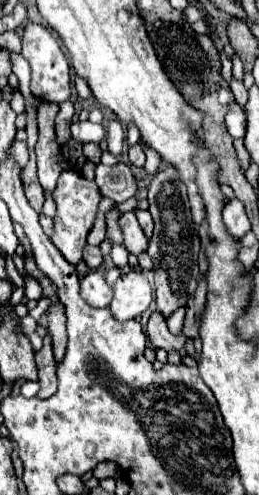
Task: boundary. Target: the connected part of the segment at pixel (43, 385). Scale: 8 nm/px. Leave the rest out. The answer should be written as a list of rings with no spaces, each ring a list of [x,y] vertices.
[[[46,336],[44,338],[44,346],[36,352],[36,366],[38,366],[38,398],[50,398],[56,388],[58,388],[58,380],[56,380],[56,362],[54,362],[54,354],[52,354],[52,342]]]

